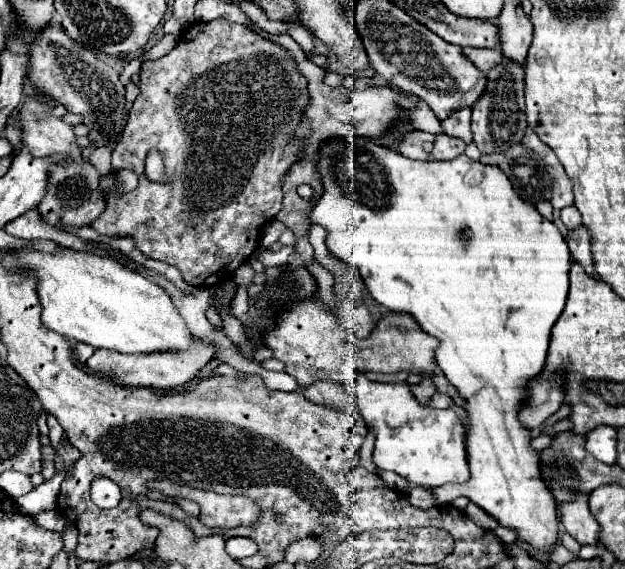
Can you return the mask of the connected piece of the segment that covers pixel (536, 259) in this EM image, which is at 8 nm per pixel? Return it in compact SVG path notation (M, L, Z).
M366 137L352 139L352 141L330 139L330 141L326 141L326 145L322 145L322 149L318 153L318 171L322 175L324 195L320 197L316 207L312 209L310 219L326 229L328 251L334 257L354 265L360 271L366 289L370 291L370 295L374 297L374 301L378 305L386 307L388 311L400 311L400 313L412 315L416 319L416 323L422 327L422 331L426 331L428 335L436 337L440 341L440 345L436 349L436 365L442 369L448 383L464 399L464 411L466 411L466 443L464 445L466 445L466 457L468 457L468 467L470 467L470 481L466 481L462 485L446 485L446 487L434 489L436 503L438 505L452 503L458 495L464 495L472 503L476 503L480 509L484 509L492 519L496 519L498 525L514 529L520 541L530 543L532 547L536 547L540 551L548 551L558 541L556 499L550 493L550 489L546 487L546 483L542 481L540 453L536 449L532 449L530 429L524 423L520 423L518 411L528 401L530 381L544 371L548 345L550 345L550 333L552 333L552 327L558 321L560 313L564 311L566 297L568 297L570 251L568 251L568 245L566 245L564 237L560 235L558 227L554 223L546 221L536 211L534 205L518 199L516 191L510 187L510 181L506 179L506 175L502 175L502 171L498 171L498 167L490 167L490 165L482 165L478 161L470 161L466 155L460 155L460 159L452 159L452 161L426 161L426 163L422 163L422 161L412 161L408 157L402 157L400 153L396 153L388 147L376 145L374 141L368 141Z

